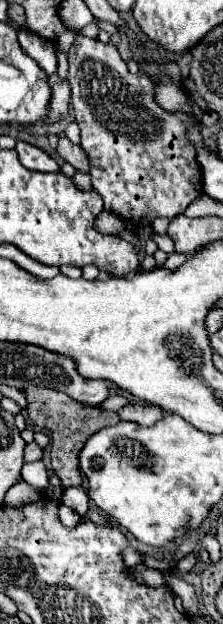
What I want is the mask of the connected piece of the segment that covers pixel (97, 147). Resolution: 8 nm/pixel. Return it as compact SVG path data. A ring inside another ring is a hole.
M76 36L72 48L68 50L68 84L72 88L72 108L74 108L74 118L80 126L80 146L86 152L88 160L90 160L90 178L92 178L92 186L94 190L104 198L104 210L118 214L120 218L124 218L130 224L138 224L142 218L148 218L150 222L154 218L174 218L178 214L182 214L200 194L202 194L202 174L200 174L200 166L196 162L196 152L194 148L188 144L186 140L186 130L192 124L192 120L186 114L170 114L166 110L162 110L156 102L154 102L154 82L146 76L146 74L130 74L126 64L122 62L118 50L114 44L102 44L100 40L90 40L84 36Z

